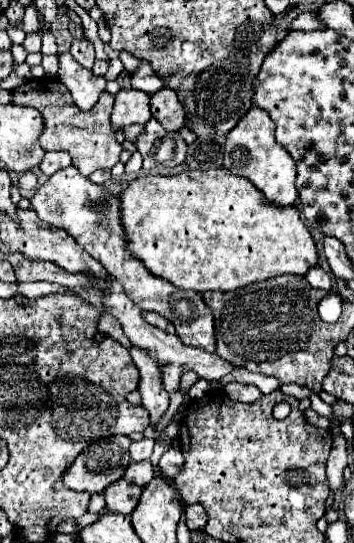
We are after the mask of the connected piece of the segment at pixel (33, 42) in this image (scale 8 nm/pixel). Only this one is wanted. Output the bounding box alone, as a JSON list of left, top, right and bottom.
[23,28,45,52]

